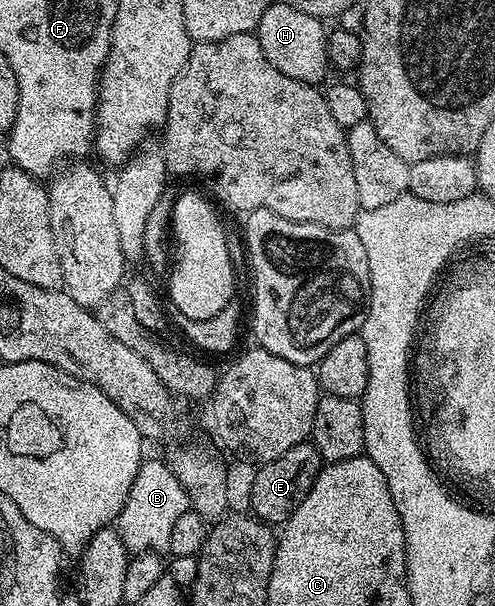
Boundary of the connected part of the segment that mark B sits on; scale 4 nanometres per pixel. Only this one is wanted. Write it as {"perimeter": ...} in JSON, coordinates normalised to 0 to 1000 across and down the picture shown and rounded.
{"perimeter":[[[289,757],[275,789],[267,795],[267,809],[259,809],[259,822],[234,860],[238,880],[257,913],[333,906],[349,865],[362,858],[364,848],[386,843],[386,838],[380,815],[372,802],[364,802],[364,789],[356,789],[341,764],[333,757]]]}

